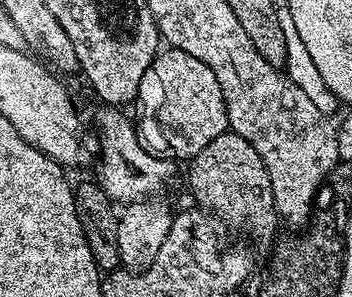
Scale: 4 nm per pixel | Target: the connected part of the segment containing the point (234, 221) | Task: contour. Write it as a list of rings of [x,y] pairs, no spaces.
[[[231,130],[224,132],[218,138],[214,138],[210,146],[202,146],[202,150],[198,150],[198,154],[191,157],[188,166],[188,188],[192,191],[193,198],[201,204],[197,205],[205,213],[213,217],[221,216],[230,227],[245,228],[248,232],[264,232],[271,226],[272,220],[274,221],[274,209],[270,178],[266,174],[266,166],[262,158],[258,158],[258,150],[254,150],[254,146],[246,142],[246,138],[242,138]]]

